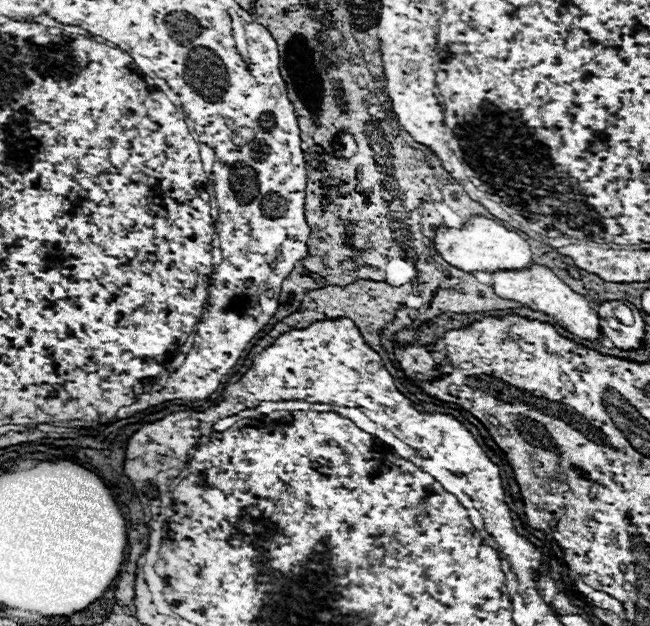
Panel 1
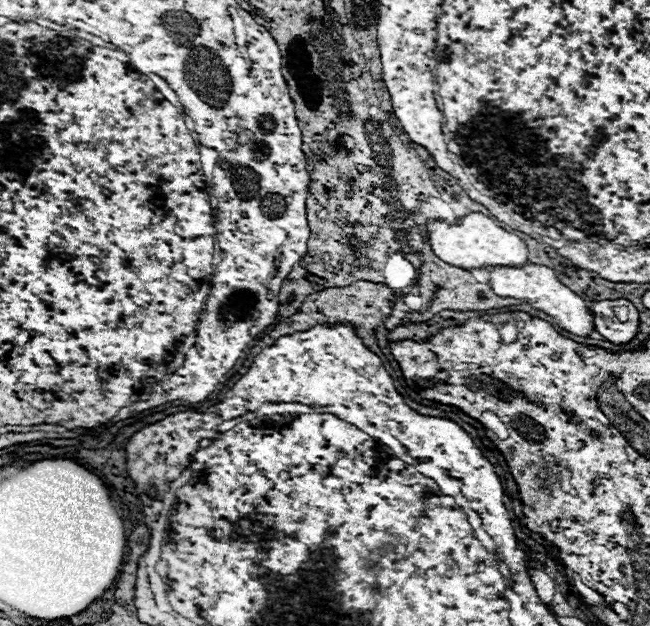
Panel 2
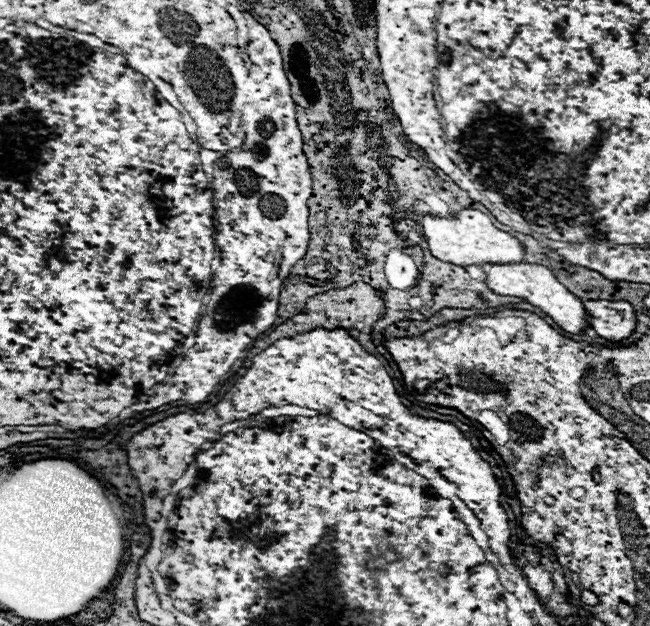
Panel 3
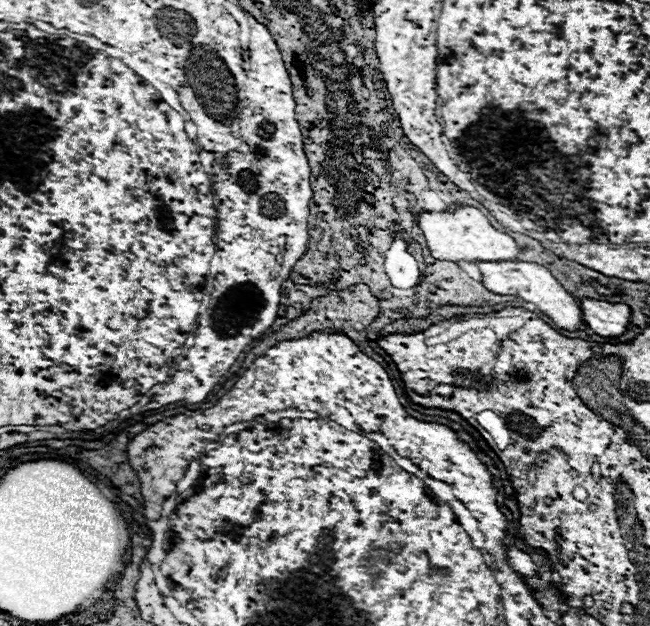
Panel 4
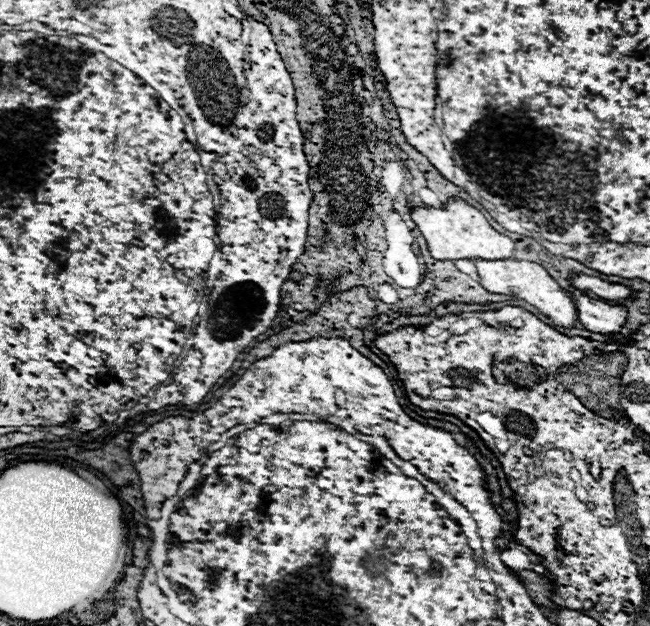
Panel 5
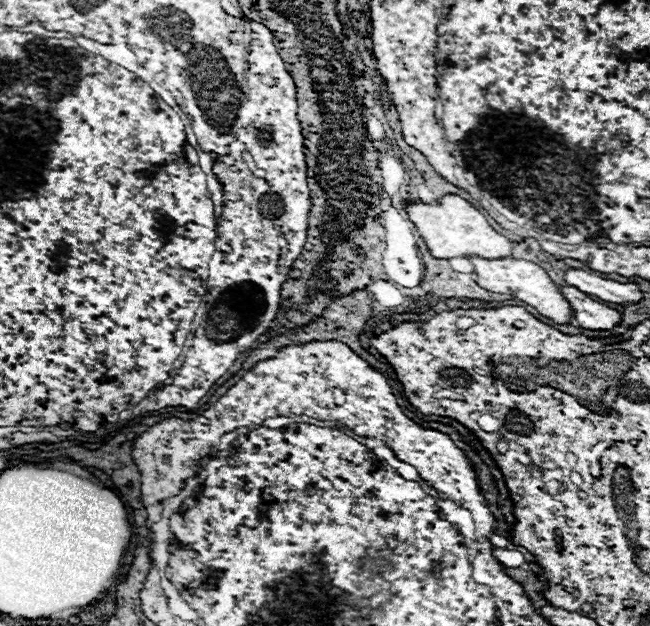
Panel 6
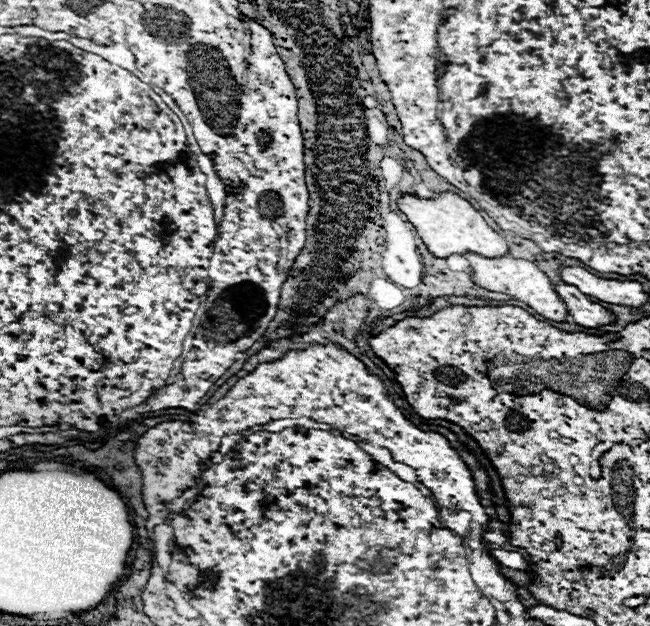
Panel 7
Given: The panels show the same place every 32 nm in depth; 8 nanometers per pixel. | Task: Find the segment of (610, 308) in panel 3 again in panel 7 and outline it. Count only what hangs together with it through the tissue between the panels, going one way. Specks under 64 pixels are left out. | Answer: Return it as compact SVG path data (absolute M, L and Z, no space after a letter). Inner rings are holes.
M560 282L560 284L554 284L554 290L560 296L560 300L566 304L568 314L576 324L584 328L596 328L596 326L610 324L614 320L614 316L604 306L590 302L590 298L582 294L576 286Z

